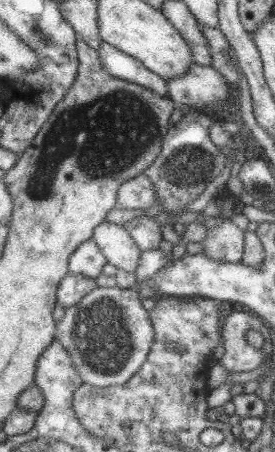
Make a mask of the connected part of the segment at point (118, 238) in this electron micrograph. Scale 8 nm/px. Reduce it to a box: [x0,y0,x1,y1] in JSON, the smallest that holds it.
[93,220,143,272]

